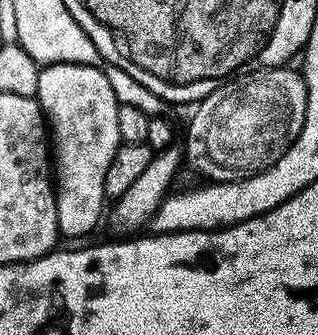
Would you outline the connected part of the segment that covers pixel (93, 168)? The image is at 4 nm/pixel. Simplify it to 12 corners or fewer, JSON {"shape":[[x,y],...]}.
{"shape":[[47,64],[36,100],[52,134],[58,232],[104,217],[123,144],[112,83]]}

